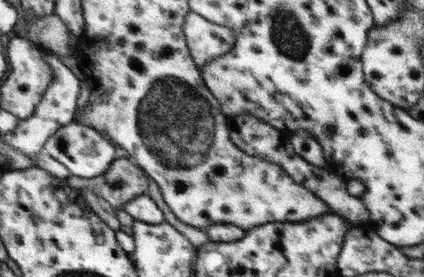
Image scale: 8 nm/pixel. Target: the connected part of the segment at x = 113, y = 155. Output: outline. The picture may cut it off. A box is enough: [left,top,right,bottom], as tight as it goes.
[46,122,117,179]

